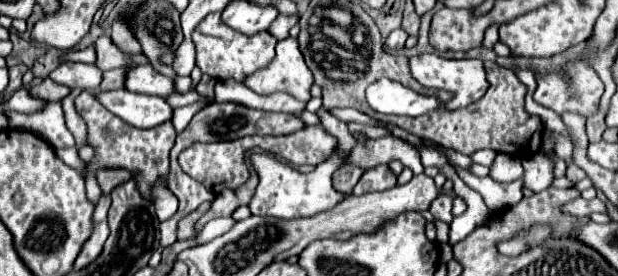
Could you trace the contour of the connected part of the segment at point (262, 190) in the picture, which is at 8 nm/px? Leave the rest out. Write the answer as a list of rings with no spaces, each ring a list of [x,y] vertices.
[[[321,107],[317,111],[317,115],[321,117],[323,129],[327,129],[327,133],[331,133],[331,137],[337,139],[335,153],[331,153],[331,157],[327,157],[327,161],[319,163],[315,167],[315,171],[311,171],[311,173],[299,173],[299,171],[291,169],[287,163],[281,163],[271,155],[251,155],[251,161],[259,173],[259,185],[257,185],[255,195],[249,203],[251,213],[265,215],[265,217],[279,217],[279,219],[311,217],[315,213],[323,213],[327,209],[333,209],[339,201],[343,201],[345,197],[351,195],[351,193],[337,193],[333,189],[333,173],[345,165],[345,161],[351,155],[351,149],[355,145],[355,139],[349,133],[347,125],[343,121],[339,121],[337,117],[333,117],[325,107]]]

